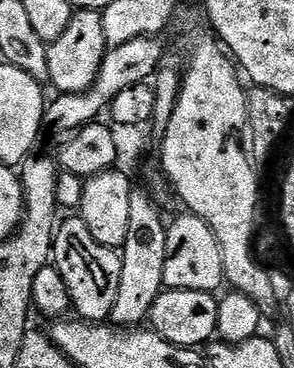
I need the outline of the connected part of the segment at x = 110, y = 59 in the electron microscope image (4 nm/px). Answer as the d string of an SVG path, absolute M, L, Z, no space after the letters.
M154 36L151 38L136 38L135 40L127 40L127 44L121 44L105 51L105 59L97 73L97 79L94 80L90 90L84 90L81 94L61 94L57 99L48 103L44 121L50 126L53 125L53 130L57 134L65 134L61 136L72 136L77 131L82 130L88 122L96 122L108 111L109 106L115 100L115 96L119 96L119 92L123 92L123 88L131 88L132 86L140 86L150 81L149 77L156 72L161 66L161 41L160 37Z

